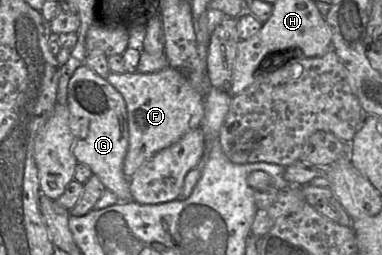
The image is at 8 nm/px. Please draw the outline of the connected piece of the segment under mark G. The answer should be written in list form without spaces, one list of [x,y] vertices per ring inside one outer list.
[[[83,64],[75,70],[69,81],[66,105],[70,112],[70,129],[74,138],[73,154],[77,161],[86,164],[92,173],[99,177],[105,188],[117,196],[119,202],[131,201],[130,179],[123,172],[129,145],[127,108],[123,96],[107,79]]]

